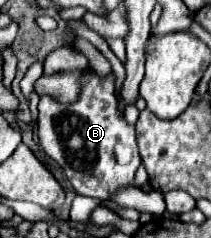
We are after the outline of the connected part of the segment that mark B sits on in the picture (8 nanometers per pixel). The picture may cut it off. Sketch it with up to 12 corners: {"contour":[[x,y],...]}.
{"contour":[[91,71],[77,103],[39,101],[41,147],[73,189],[137,187],[135,127],[113,79]]}

